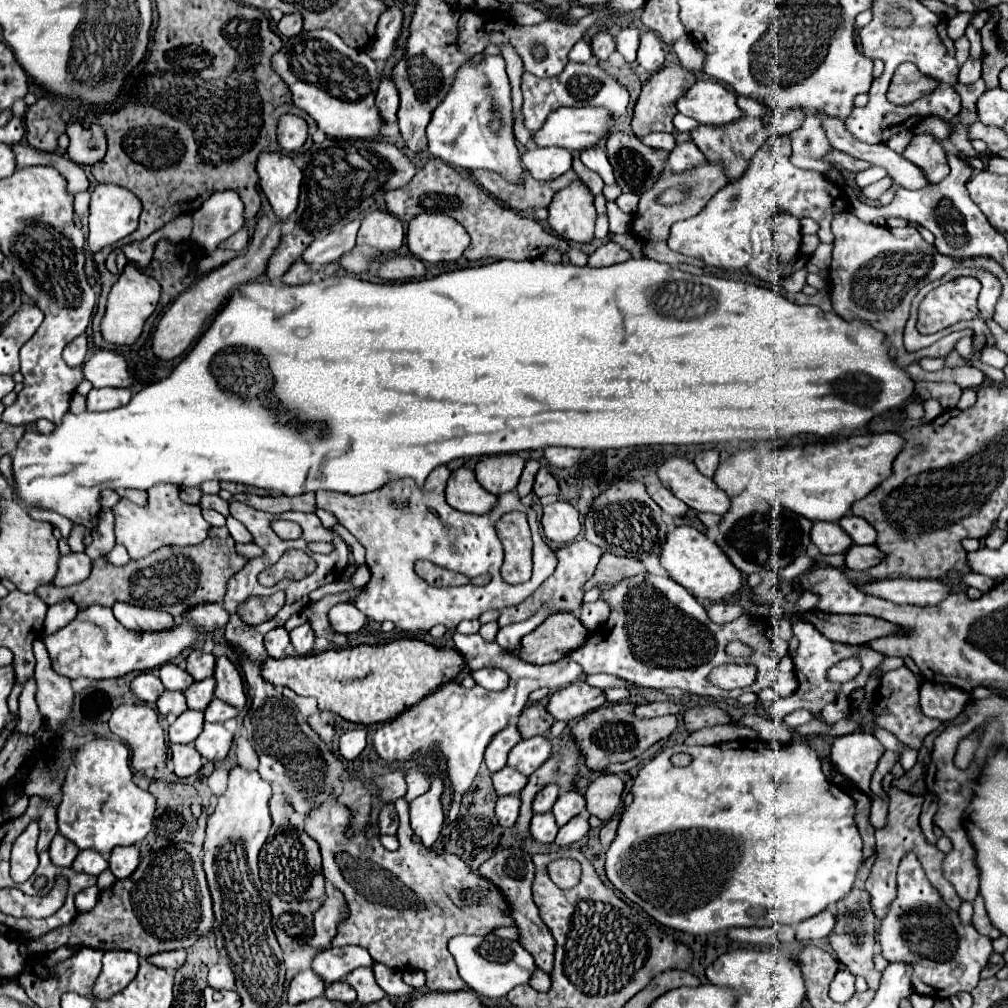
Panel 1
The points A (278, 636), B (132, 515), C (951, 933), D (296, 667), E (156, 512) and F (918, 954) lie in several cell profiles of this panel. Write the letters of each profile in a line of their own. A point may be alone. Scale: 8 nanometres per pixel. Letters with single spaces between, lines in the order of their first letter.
A
B E
C F
D

